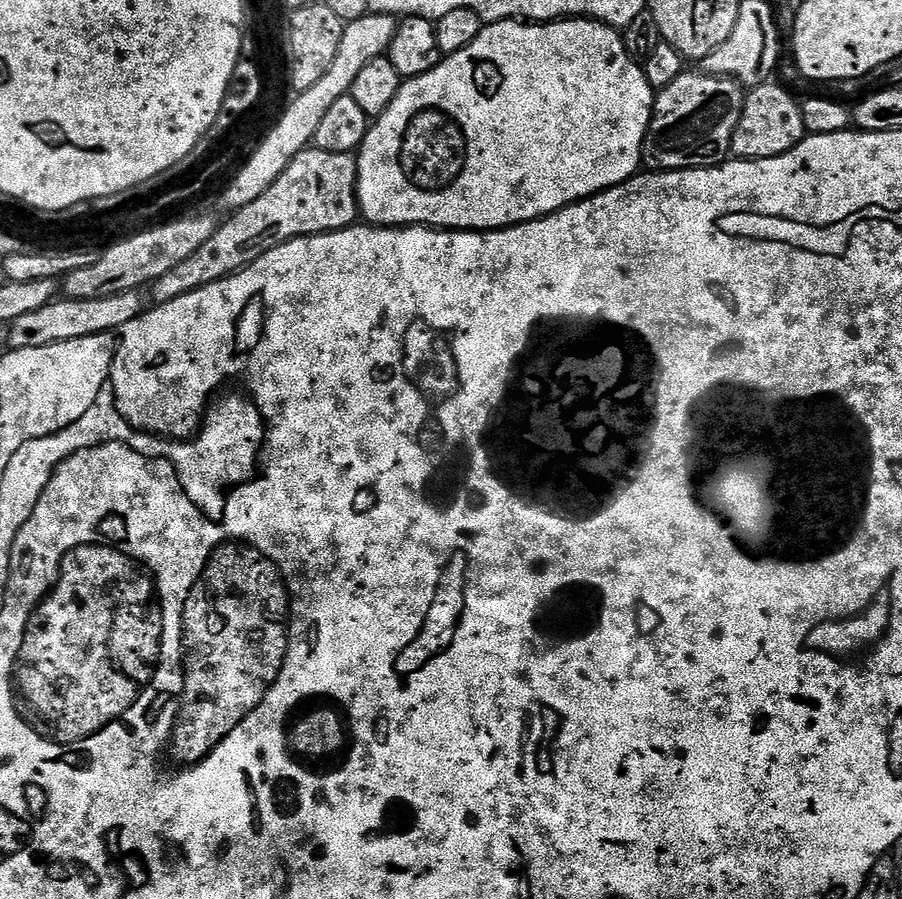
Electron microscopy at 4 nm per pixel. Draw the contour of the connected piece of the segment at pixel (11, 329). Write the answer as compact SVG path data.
M137 290L110 294L106 298L57 298L52 303L42 306L42 310L34 310L34 314L22 314L22 318L7 325L8 348L14 352L34 350L42 346L90 338L103 332L113 332L118 330L118 326L126 326L126 322L134 322L134 318L138 318L146 311L143 295L145 296L143 291Z

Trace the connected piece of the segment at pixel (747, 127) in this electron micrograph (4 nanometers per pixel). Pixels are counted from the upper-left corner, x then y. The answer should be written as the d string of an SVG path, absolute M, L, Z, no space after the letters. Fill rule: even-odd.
M765 82L751 89L744 97L742 118L734 130L731 155L738 160L765 160L786 154L804 139L801 101L795 100L782 85Z

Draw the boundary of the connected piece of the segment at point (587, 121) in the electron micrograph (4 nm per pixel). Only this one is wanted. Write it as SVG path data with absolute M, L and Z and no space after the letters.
M565 18L555 22L521 22L518 20L503 20L500 24L490 24L462 50L445 55L434 70L430 70L421 76L414 76L405 79L400 85L398 94L394 102L382 115L375 117L371 121L368 133L363 142L360 143L358 155L356 156L356 203L360 206L360 216L372 226L427 226L441 230L495 230L498 228L513 228L516 224L525 224L531 220L537 220L543 216L548 216L551 212L557 212L567 206L567 204L577 204L579 200L584 200L587 196L597 196L598 193L613 188L619 184L625 184L631 176L637 175L642 168L642 157L644 154L644 139L648 133L648 127L652 121L652 106L654 103L654 90L650 82L646 82L646 74L643 67L633 60L624 45L624 37L617 29L609 28L607 24L601 24L599 20L591 18Z

